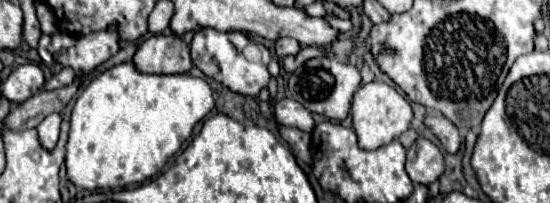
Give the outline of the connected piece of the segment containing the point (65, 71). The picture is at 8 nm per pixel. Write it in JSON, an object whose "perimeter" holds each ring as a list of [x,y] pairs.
{"perimeter":[[[63,67],[57,75],[51,77],[51,81],[45,83],[45,89],[57,89],[57,87],[67,87],[69,83],[73,83],[75,79],[75,71],[71,67]]]}

